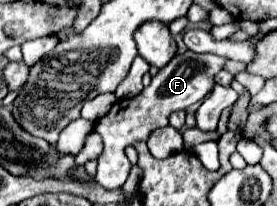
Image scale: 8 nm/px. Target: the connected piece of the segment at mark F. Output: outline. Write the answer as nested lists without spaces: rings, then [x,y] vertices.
[[[183,52],[177,54],[165,68],[161,68],[151,84],[141,90],[135,98],[119,100],[111,106],[111,110],[95,124],[95,132],[101,134],[105,142],[105,150],[99,156],[99,166],[95,174],[95,182],[107,190],[117,190],[125,184],[131,170],[131,164],[125,156],[125,148],[135,140],[147,140],[149,130],[159,126],[167,126],[171,112],[187,110],[189,106],[201,102],[213,88],[215,88],[215,74],[225,68],[225,58],[217,54],[197,54],[197,52]]]

